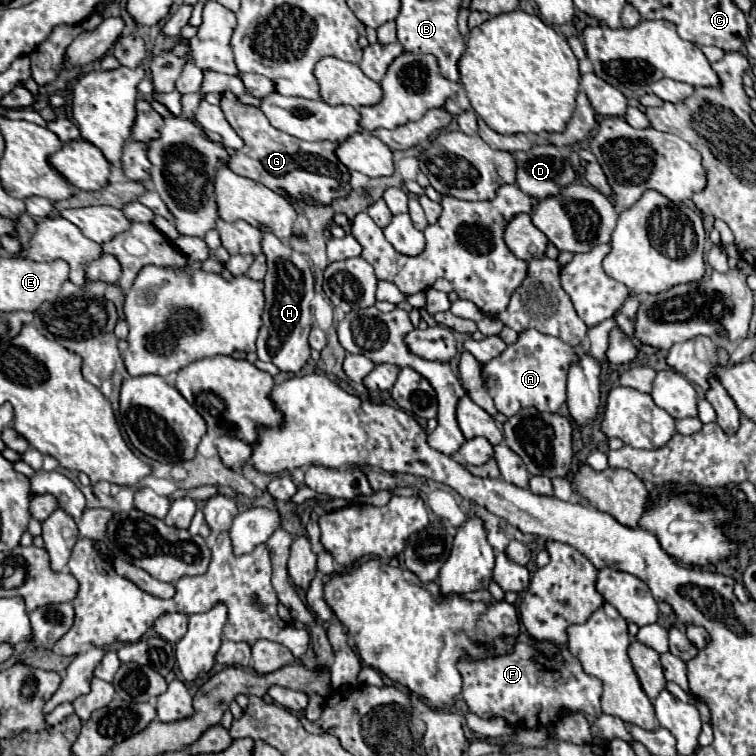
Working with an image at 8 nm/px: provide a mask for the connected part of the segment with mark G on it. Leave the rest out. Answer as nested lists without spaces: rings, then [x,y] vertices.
[[[224,92],[220,96],[220,106],[230,126],[244,140],[244,146],[236,150],[226,162],[228,168],[234,170],[236,174],[256,180],[272,188],[274,192],[280,192],[294,200],[312,196],[320,204],[330,204],[334,198],[346,196],[346,192],[350,192],[348,186],[350,172],[334,156],[334,148],[336,148],[334,142],[306,142],[286,132],[280,132],[266,120],[266,116],[262,116],[258,108],[238,104],[236,96],[230,92]]]

